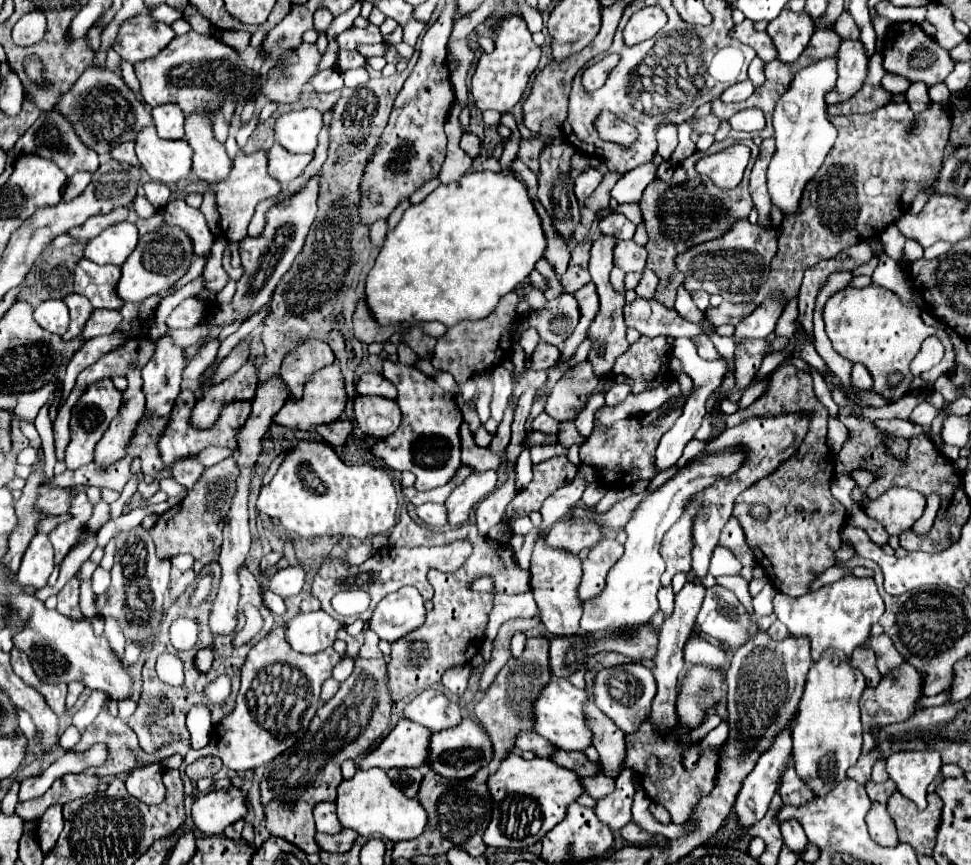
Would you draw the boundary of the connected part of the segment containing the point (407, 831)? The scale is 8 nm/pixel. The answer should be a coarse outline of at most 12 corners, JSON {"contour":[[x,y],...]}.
{"contour":[[383,769],[337,789],[337,817],[359,835],[413,839],[427,825]]}

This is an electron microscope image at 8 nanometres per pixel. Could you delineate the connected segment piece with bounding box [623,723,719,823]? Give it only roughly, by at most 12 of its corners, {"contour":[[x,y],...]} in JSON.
{"contour":[[651,723],[625,735],[623,769],[673,823],[689,819],[711,793],[719,749],[685,771],[675,731]]}

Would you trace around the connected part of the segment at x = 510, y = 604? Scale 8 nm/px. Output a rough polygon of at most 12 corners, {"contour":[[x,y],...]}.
{"contour":[[533,593],[495,595],[487,641],[507,619],[535,617]]}

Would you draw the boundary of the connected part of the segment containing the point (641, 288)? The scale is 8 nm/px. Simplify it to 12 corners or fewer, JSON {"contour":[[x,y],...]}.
{"contour":[[645,269],[635,293],[651,299],[657,287],[657,275]]}

